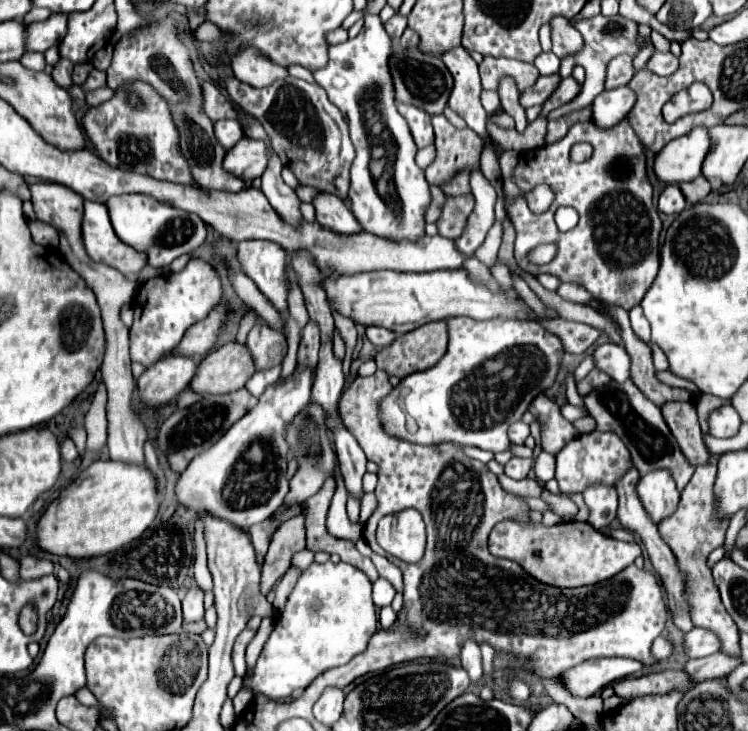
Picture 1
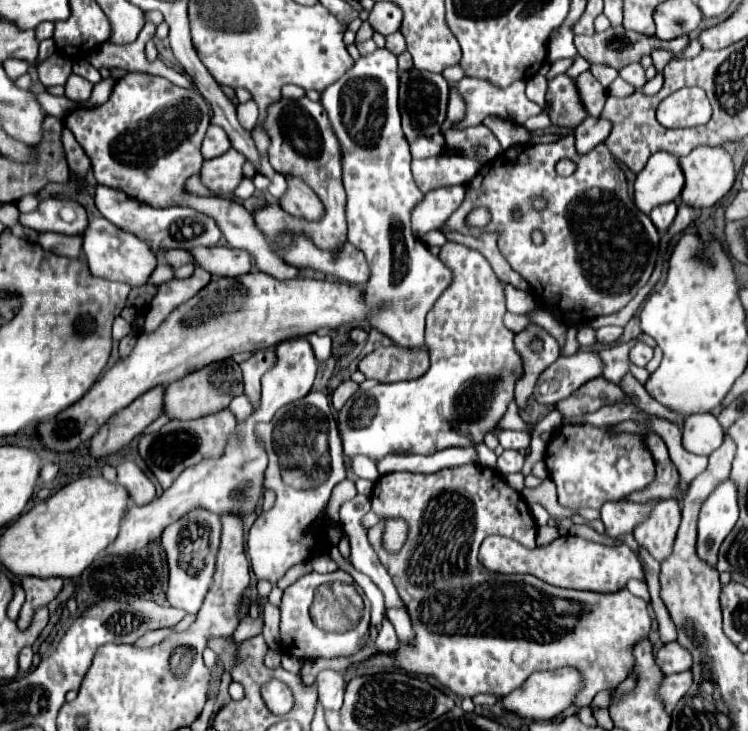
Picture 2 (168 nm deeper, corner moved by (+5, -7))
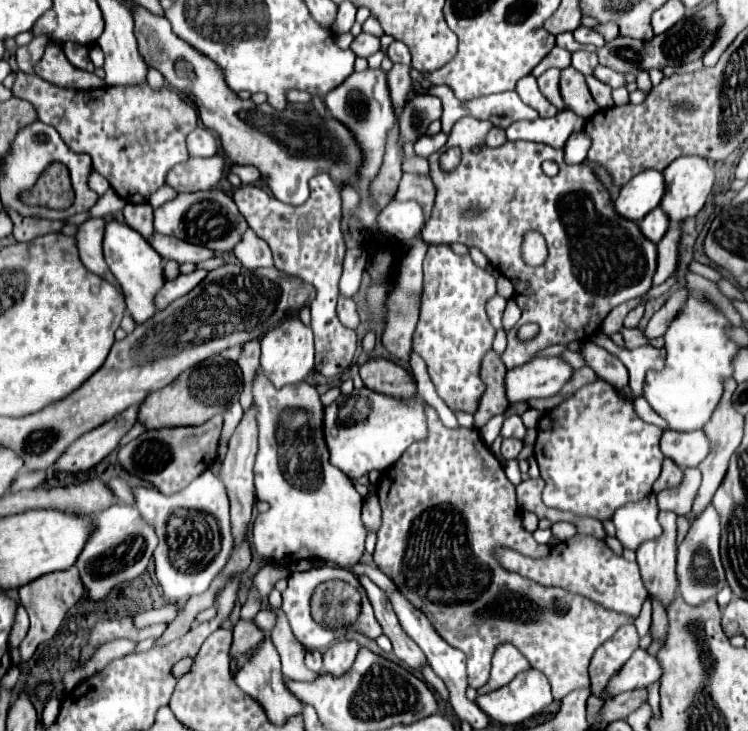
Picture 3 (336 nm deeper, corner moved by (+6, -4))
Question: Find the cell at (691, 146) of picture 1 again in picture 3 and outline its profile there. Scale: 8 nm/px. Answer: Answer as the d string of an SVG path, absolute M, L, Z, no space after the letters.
M648 169L630 179L614 201L614 209L620 217L638 223L652 209L658 207L664 195L664 177L660 171Z

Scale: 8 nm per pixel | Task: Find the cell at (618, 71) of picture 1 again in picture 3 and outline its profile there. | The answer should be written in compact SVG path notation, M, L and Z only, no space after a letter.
M576 51L572 53L571 65L584 75L592 75L594 67L598 65L598 55L594 51Z

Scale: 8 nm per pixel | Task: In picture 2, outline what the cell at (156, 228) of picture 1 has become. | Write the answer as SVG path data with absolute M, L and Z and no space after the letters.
M97 186L95 206L117 228L135 234L139 240L149 242L157 258L163 258L163 252L173 248L191 250L195 246L215 246L221 240L221 230L217 228L217 224L211 218L205 218L205 214L197 214L193 208L181 208L181 206L153 208L109 186Z

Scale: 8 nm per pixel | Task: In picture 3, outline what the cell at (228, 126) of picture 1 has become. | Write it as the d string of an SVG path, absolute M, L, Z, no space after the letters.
M198 125L188 137L186 137L188 153L190 157L212 157L218 153L218 139L208 131L206 127Z

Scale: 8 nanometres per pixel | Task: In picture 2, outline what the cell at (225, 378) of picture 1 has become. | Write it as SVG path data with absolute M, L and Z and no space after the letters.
M223 360L223 362L213 362L201 370L195 370L187 374L185 378L169 384L165 390L165 410L169 418L177 420L189 420L189 418L201 418L205 414L213 414L217 410L225 410L229 402L243 392L243 376L239 364L233 360Z

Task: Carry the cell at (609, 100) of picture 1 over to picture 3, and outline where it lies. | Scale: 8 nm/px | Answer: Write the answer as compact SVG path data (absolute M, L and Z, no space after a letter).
M578 131L576 135L572 135L568 139L568 143L564 145L564 161L568 165L578 165L586 159L586 153L590 149L590 139L588 135L584 135L584 131Z

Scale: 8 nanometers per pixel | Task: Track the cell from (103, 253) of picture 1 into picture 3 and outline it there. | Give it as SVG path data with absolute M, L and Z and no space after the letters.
M110 221L106 225L106 233L104 233L104 259L124 289L126 307L128 307L130 315L134 317L134 321L144 323L146 319L150 319L158 311L154 297L160 291L160 287L164 285L162 257L150 247L150 243L138 231L134 231L126 223Z

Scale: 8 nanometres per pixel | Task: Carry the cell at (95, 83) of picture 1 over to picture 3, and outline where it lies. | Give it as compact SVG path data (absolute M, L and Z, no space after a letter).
M68 41L68 43L64 43L64 53L66 53L68 61L70 61L74 67L78 67L78 69L82 69L82 71L94 71L94 65L92 65L92 61L90 61L90 57L88 57L88 47Z

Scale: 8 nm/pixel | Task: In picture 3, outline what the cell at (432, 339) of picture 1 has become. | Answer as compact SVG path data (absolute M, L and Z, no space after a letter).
M370 359L360 367L360 377L366 387L388 397L410 399L416 393L412 375L388 359Z

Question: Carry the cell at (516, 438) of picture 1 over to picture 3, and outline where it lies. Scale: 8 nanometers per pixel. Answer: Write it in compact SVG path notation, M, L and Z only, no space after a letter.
M516 413L508 415L508 417L504 419L504 425L502 425L502 437L504 437L504 439L506 439L506 437L524 439L524 435L526 435L526 427L524 427L520 415L516 415Z

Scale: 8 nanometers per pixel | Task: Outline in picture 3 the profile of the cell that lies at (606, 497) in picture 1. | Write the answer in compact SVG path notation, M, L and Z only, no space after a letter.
M654 493L642 499L640 503L620 507L612 521L616 525L618 541L632 551L638 551L642 543L656 539L662 533L662 525L656 519Z

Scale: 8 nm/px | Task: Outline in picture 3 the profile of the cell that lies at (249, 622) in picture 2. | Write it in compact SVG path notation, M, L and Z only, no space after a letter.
M262 609L262 611L254 617L254 621L256 621L266 633L270 633L270 631L274 629L274 625L276 625L276 613L274 613L272 609Z

